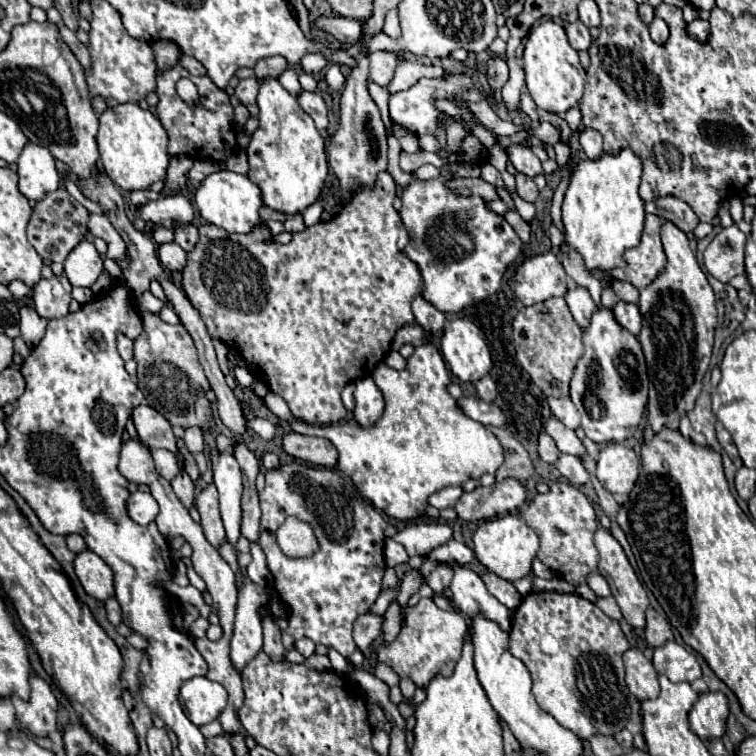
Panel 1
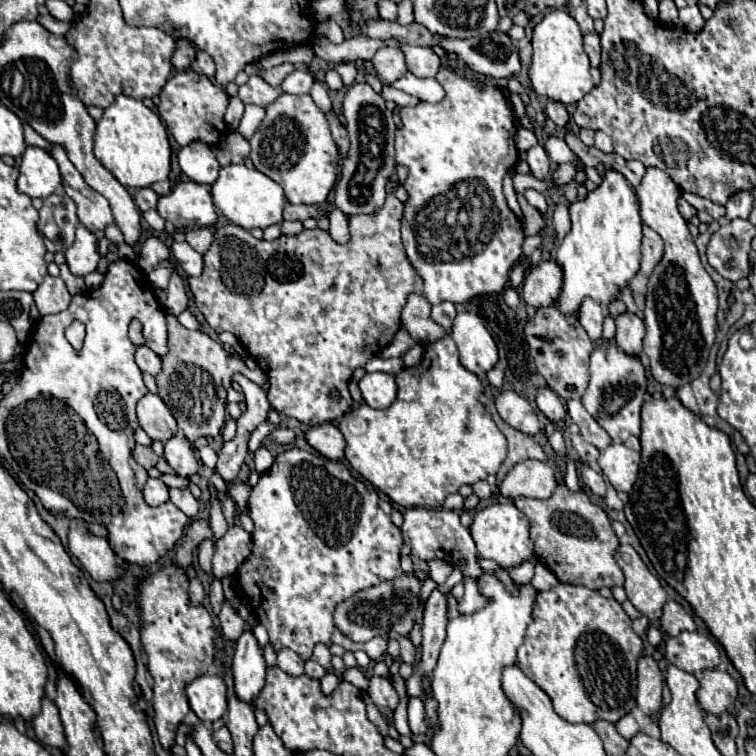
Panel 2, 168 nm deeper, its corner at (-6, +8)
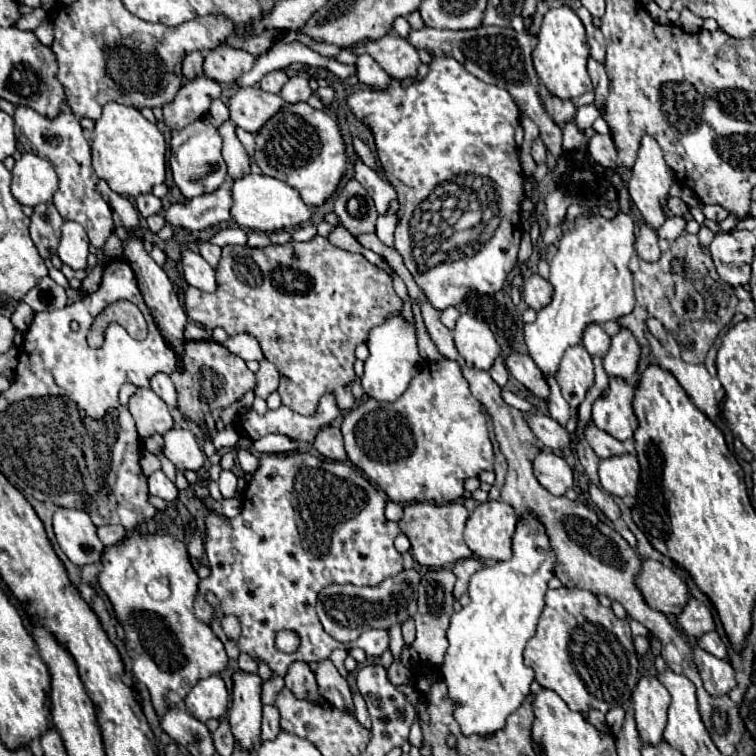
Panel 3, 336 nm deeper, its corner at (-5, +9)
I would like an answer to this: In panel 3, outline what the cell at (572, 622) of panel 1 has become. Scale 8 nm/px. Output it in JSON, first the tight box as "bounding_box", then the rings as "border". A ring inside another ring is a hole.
{"bounding_box":[525,588,639,714],"border":[[[557,588],[547,590],[545,610],[537,624],[537,634],[525,646],[525,662],[535,670],[535,680],[557,692],[565,704],[581,714],[587,714],[591,708],[607,712],[615,706],[625,706],[631,700],[633,688],[639,682],[639,660],[633,648],[631,630],[627,620],[619,620],[611,608],[603,608],[589,590],[581,588]]]}

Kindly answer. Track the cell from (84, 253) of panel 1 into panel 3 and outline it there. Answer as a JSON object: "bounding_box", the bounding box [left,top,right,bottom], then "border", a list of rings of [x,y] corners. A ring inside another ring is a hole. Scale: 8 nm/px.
{"bounding_box":[57,220,89,270],"border":[[[71,220],[63,222],[57,246],[57,256],[61,258],[61,262],[73,270],[81,270],[87,266],[87,254],[89,254],[89,238],[83,226]]]}

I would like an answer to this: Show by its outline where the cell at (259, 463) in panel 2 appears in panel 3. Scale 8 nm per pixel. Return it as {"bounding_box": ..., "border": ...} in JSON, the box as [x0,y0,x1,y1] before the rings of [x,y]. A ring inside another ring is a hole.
{"bounding_box":[235,450,259,472],"border":[[[239,450],[235,456],[237,456],[243,472],[253,472],[253,470],[257,468],[257,464],[259,464],[257,458],[255,458],[251,452],[247,452],[247,450]]]}

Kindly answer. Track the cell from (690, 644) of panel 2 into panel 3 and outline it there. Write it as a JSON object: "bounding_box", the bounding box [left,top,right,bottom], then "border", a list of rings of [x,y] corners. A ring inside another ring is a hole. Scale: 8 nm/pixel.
{"bounding_box":[699,631,727,658],"border":[[[715,631],[703,634],[703,636],[699,638],[699,646],[701,646],[703,650],[711,652],[711,654],[717,656],[717,658],[727,658],[727,646],[725,646],[725,642],[721,640],[721,636]]]}

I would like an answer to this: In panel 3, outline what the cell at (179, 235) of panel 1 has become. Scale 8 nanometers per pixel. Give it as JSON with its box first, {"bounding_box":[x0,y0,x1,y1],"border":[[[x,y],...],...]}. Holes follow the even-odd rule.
{"bounding_box":[199,242,221,268],"border":[[[205,242],[205,244],[199,244],[199,252],[201,252],[201,256],[203,256],[213,268],[217,268],[219,258],[221,258],[221,248],[219,248],[219,246],[213,246],[213,244]]]}

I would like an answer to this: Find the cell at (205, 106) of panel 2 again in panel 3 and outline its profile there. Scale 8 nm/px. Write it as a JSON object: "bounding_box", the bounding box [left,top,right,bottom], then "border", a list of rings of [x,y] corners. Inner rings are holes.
{"bounding_box":[163,76,221,130],"border":[[[197,76],[195,80],[189,80],[179,90],[175,100],[163,108],[165,124],[171,130],[181,130],[189,122],[205,116],[209,112],[211,102],[217,100],[219,96],[221,96],[221,86],[215,80],[207,76]]]}

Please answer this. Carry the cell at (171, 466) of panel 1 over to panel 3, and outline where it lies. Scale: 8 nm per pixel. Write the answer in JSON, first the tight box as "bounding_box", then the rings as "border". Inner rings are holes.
{"bounding_box":[165,428,205,470],"border":[[[171,428],[165,436],[165,456],[179,468],[179,470],[201,470],[205,462],[205,454],[191,430],[185,428]]]}

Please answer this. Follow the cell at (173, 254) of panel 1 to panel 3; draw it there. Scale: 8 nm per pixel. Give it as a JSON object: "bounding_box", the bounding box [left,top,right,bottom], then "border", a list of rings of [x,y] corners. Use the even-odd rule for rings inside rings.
{"bounding_box":[181,250,217,292],"border":[[[185,250],[181,262],[183,262],[183,272],[185,272],[187,284],[191,284],[203,292],[215,292],[217,290],[215,270],[203,260],[201,254]]]}

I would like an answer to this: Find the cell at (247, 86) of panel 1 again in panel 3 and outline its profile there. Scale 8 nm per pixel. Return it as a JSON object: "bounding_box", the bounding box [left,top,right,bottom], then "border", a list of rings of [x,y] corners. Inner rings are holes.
{"bounding_box":[229,88,283,134],"border":[[[241,88],[229,102],[231,122],[245,132],[259,134],[263,124],[283,108],[283,100],[277,94],[263,92],[261,88]]]}

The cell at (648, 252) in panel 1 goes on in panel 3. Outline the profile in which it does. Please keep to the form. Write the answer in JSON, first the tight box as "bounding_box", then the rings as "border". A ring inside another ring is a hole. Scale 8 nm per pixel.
{"bounding_box":[635,224,661,262],"border":[[[647,224],[641,226],[637,242],[635,242],[635,250],[637,250],[637,256],[647,260],[647,262],[659,260],[659,254],[661,254],[659,240],[657,240],[657,234],[653,232],[651,226],[647,226]]]}

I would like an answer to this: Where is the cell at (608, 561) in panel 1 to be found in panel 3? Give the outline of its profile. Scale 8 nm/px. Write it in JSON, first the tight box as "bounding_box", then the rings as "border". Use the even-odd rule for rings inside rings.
{"bounding_box":[637,560,691,616],"border":[[[655,560],[643,562],[643,570],[637,576],[637,588],[653,610],[667,616],[677,616],[691,598],[687,580],[677,574],[675,568]]]}

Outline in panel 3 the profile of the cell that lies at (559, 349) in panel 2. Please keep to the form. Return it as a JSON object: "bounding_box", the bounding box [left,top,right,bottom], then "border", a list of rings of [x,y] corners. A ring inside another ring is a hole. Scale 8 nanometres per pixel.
{"bounding_box":[557,344,593,408],"border":[[[581,344],[569,348],[561,358],[557,384],[573,408],[585,400],[587,390],[593,386],[593,360]]]}

